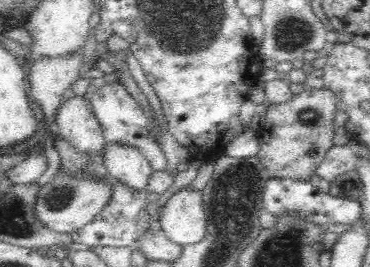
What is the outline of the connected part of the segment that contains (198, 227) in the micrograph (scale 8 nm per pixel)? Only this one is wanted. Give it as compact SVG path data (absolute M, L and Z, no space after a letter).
M182 189L162 210L160 224L166 236L180 246L200 242L207 233L202 192Z

